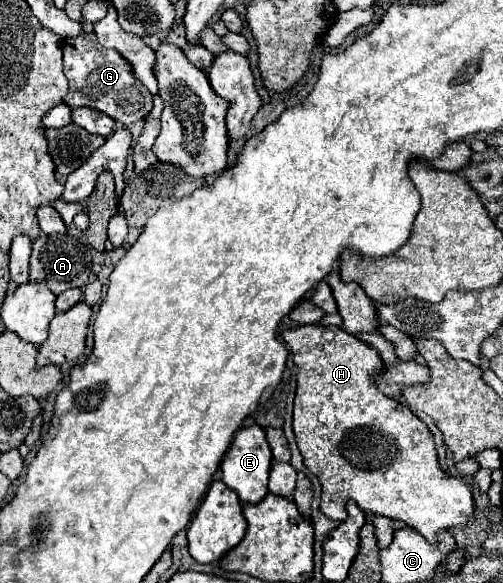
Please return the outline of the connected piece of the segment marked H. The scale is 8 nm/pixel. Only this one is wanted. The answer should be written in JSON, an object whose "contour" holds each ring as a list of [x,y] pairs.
{"contour":[[[296,326],[282,332],[282,340],[294,354],[298,368],[298,388],[294,398],[294,434],[296,444],[304,456],[304,464],[322,484],[320,510],[332,520],[346,518],[346,502],[354,500],[362,510],[402,520],[420,532],[430,544],[438,542],[438,532],[450,528],[464,528],[474,520],[474,496],[470,482],[446,474],[438,464],[434,434],[416,418],[408,406],[384,396],[374,380],[382,374],[386,364],[380,352],[344,332],[338,326]]]}

